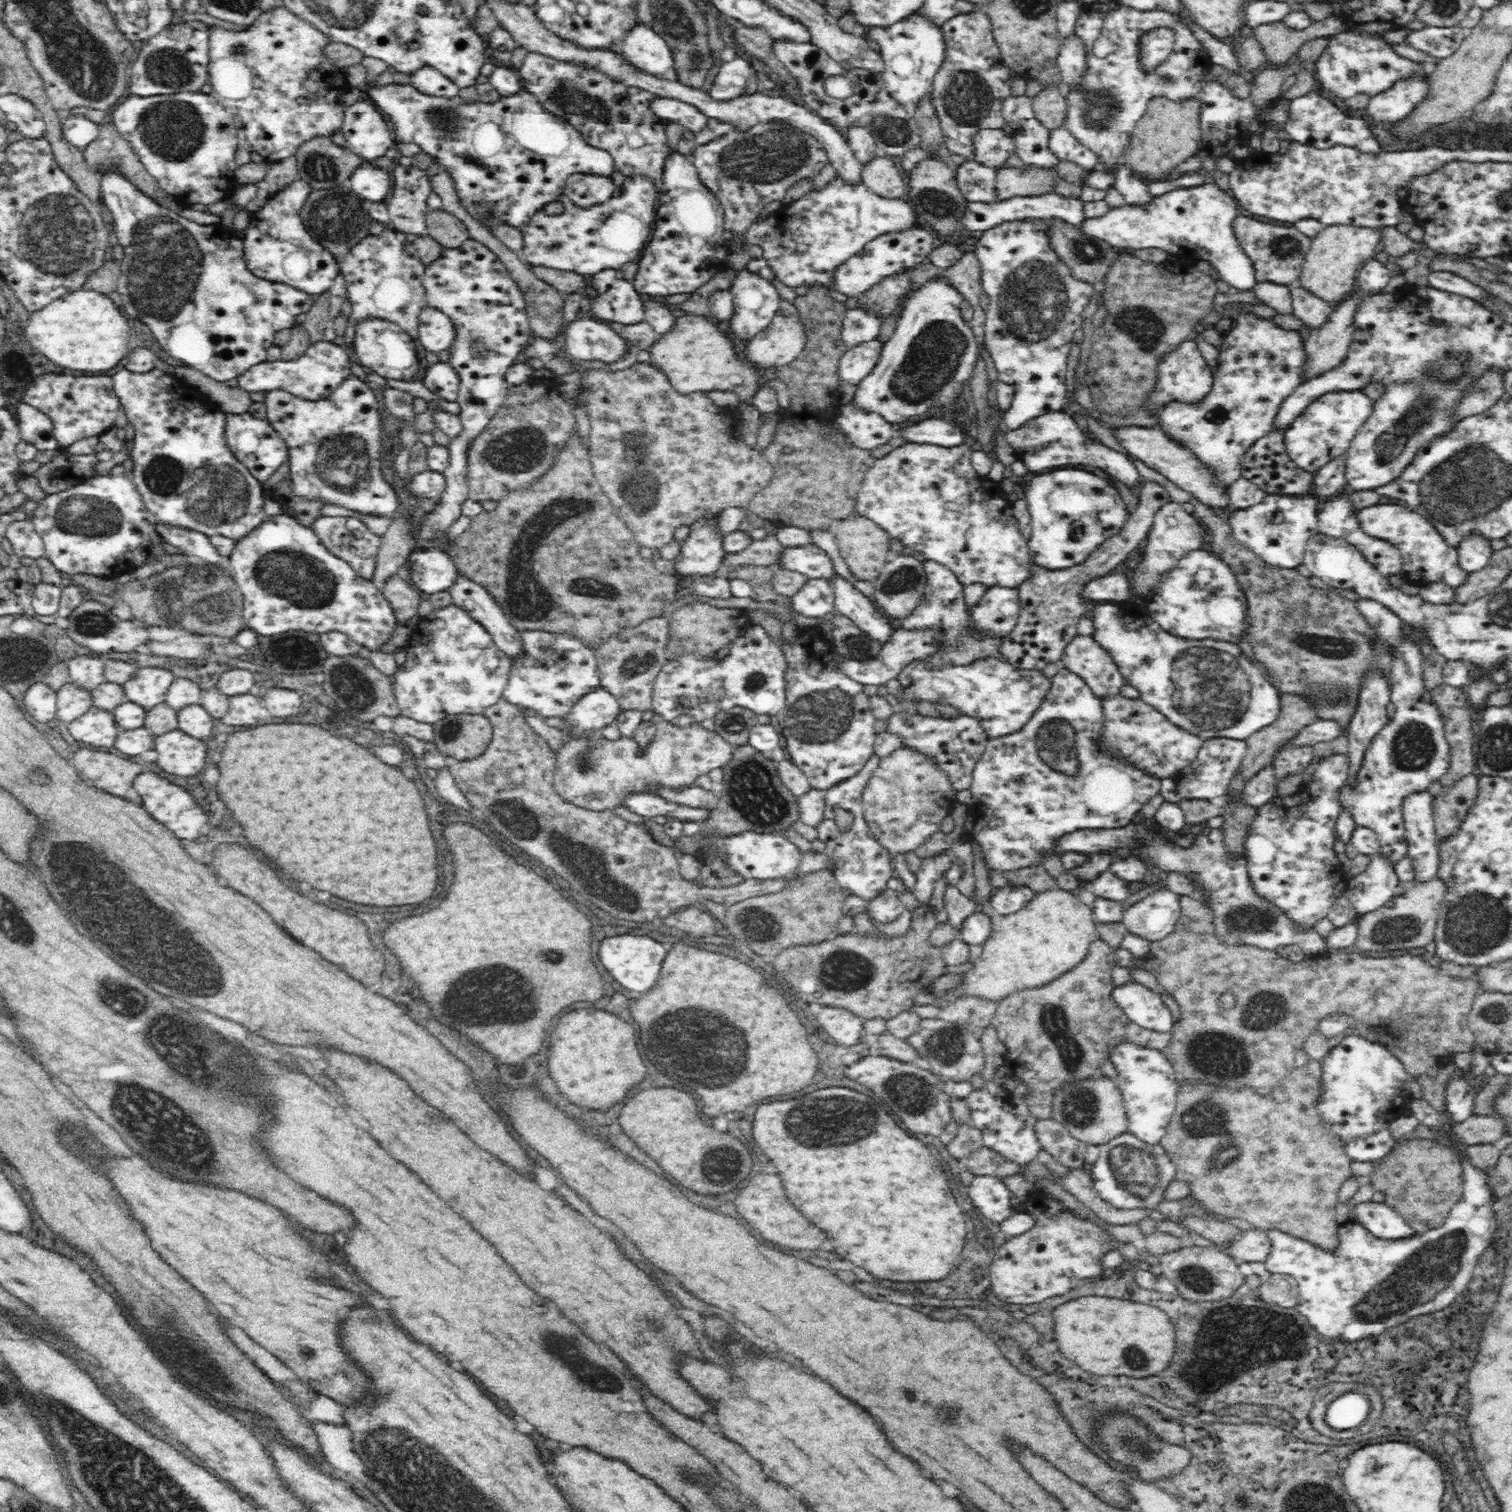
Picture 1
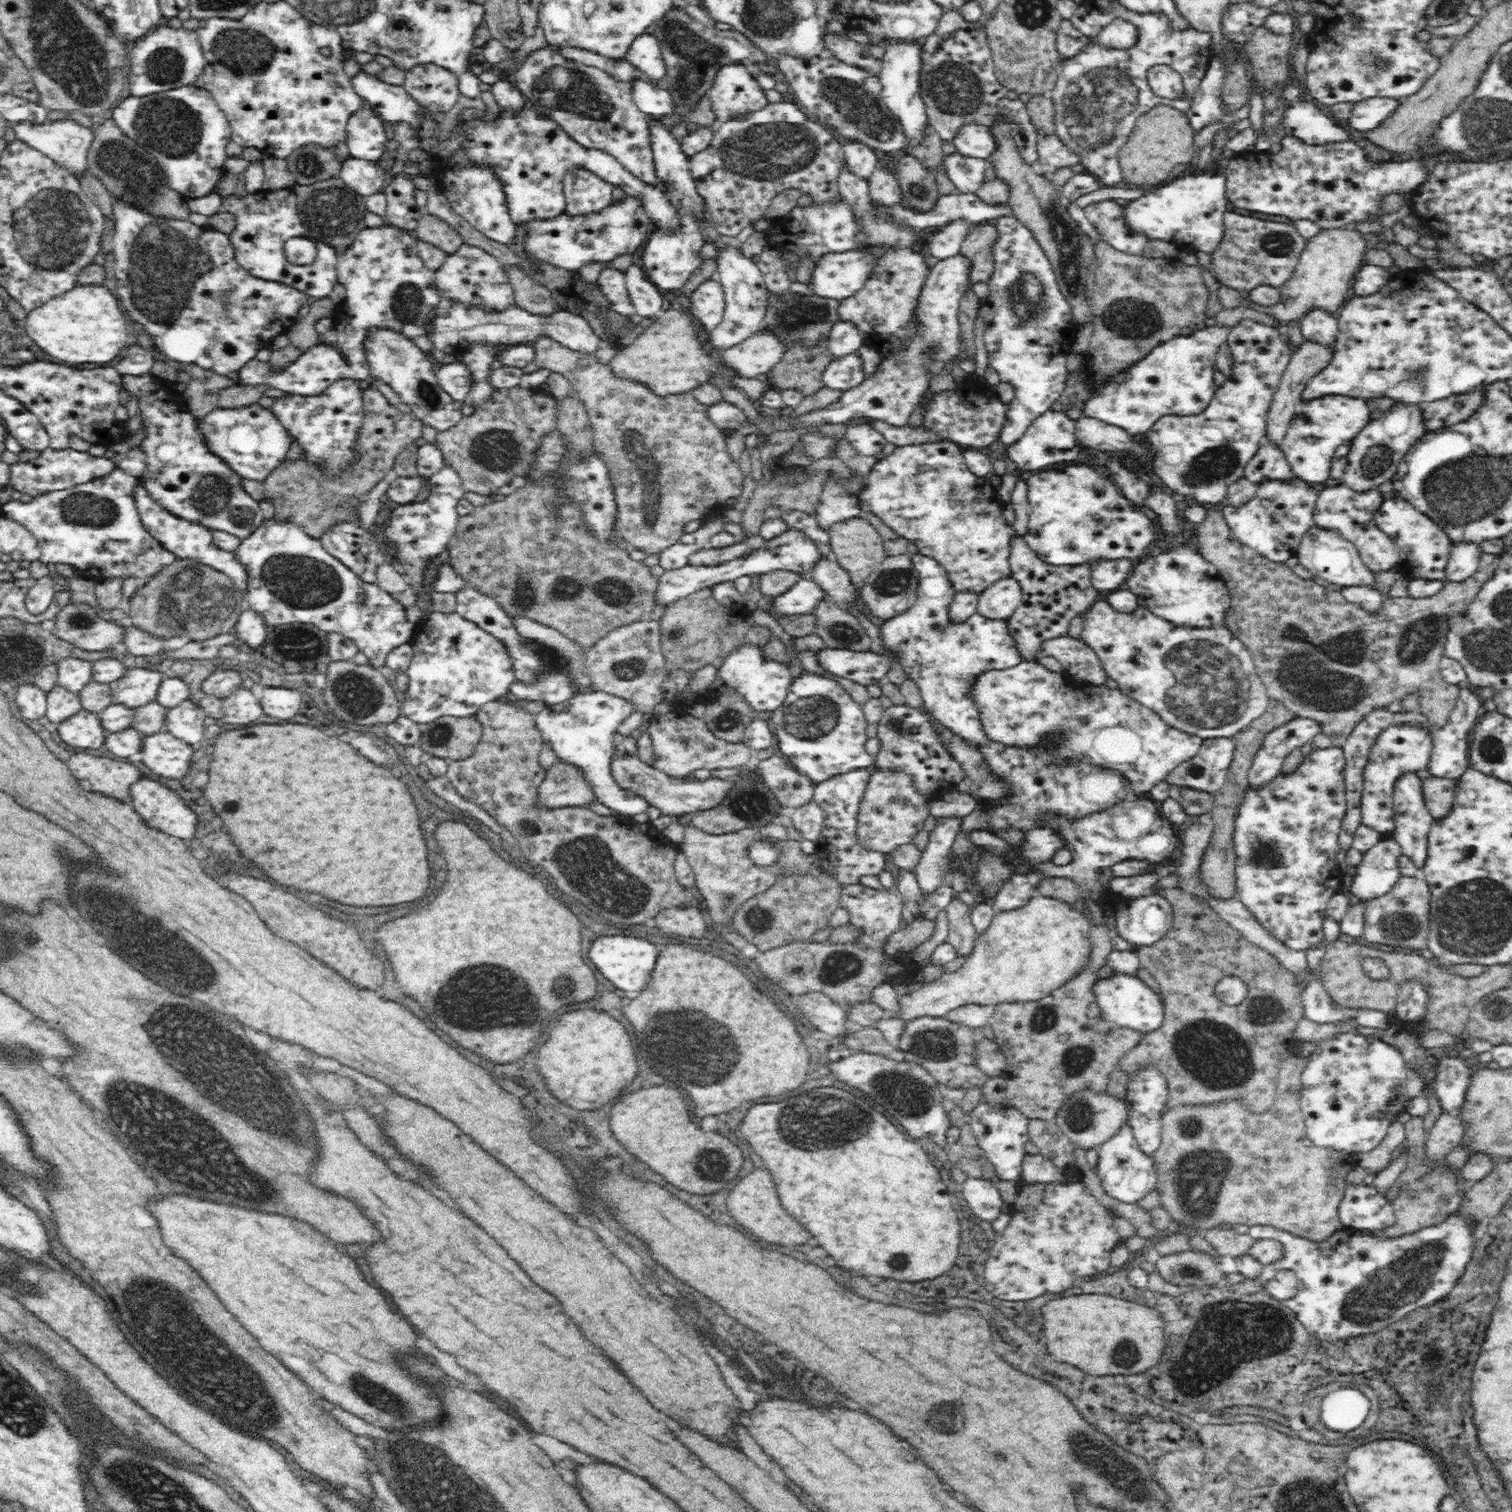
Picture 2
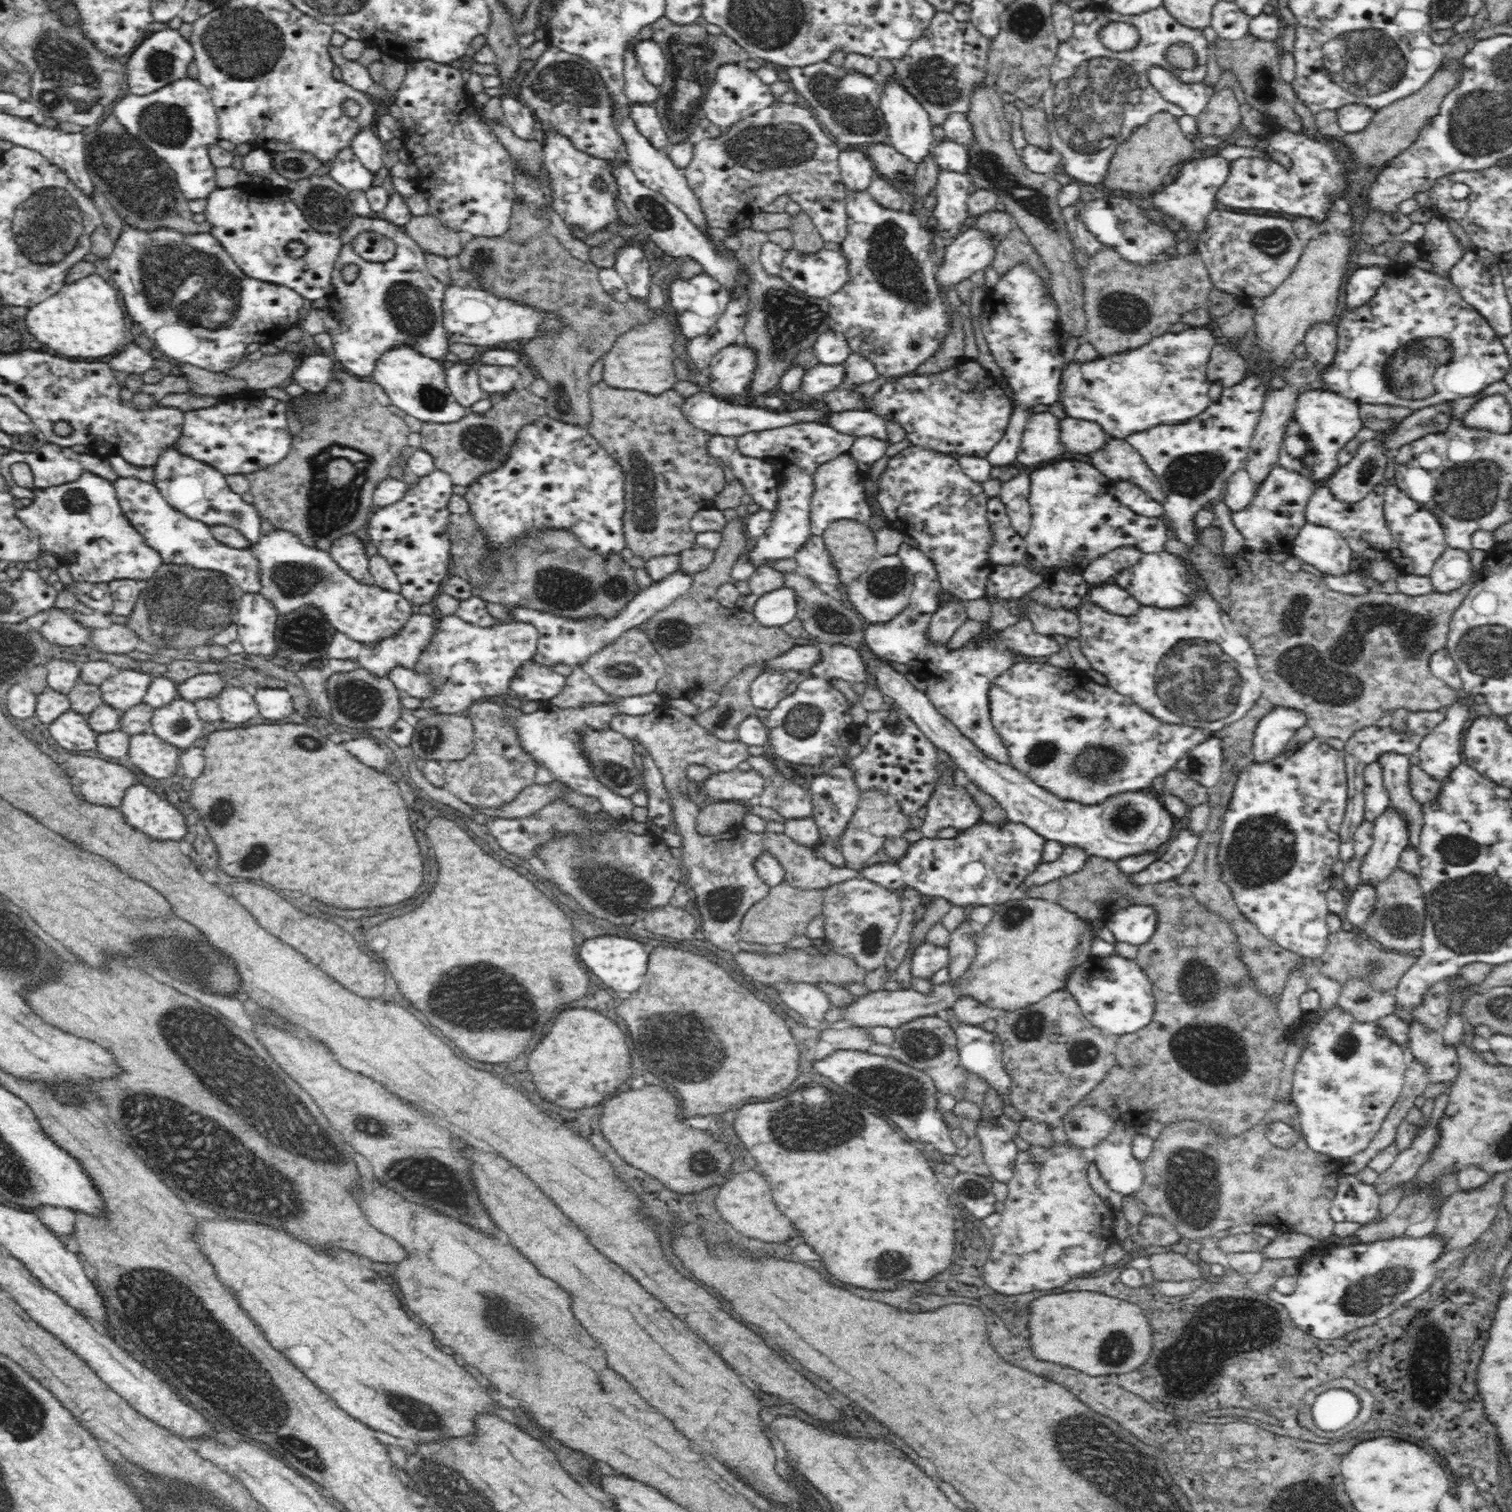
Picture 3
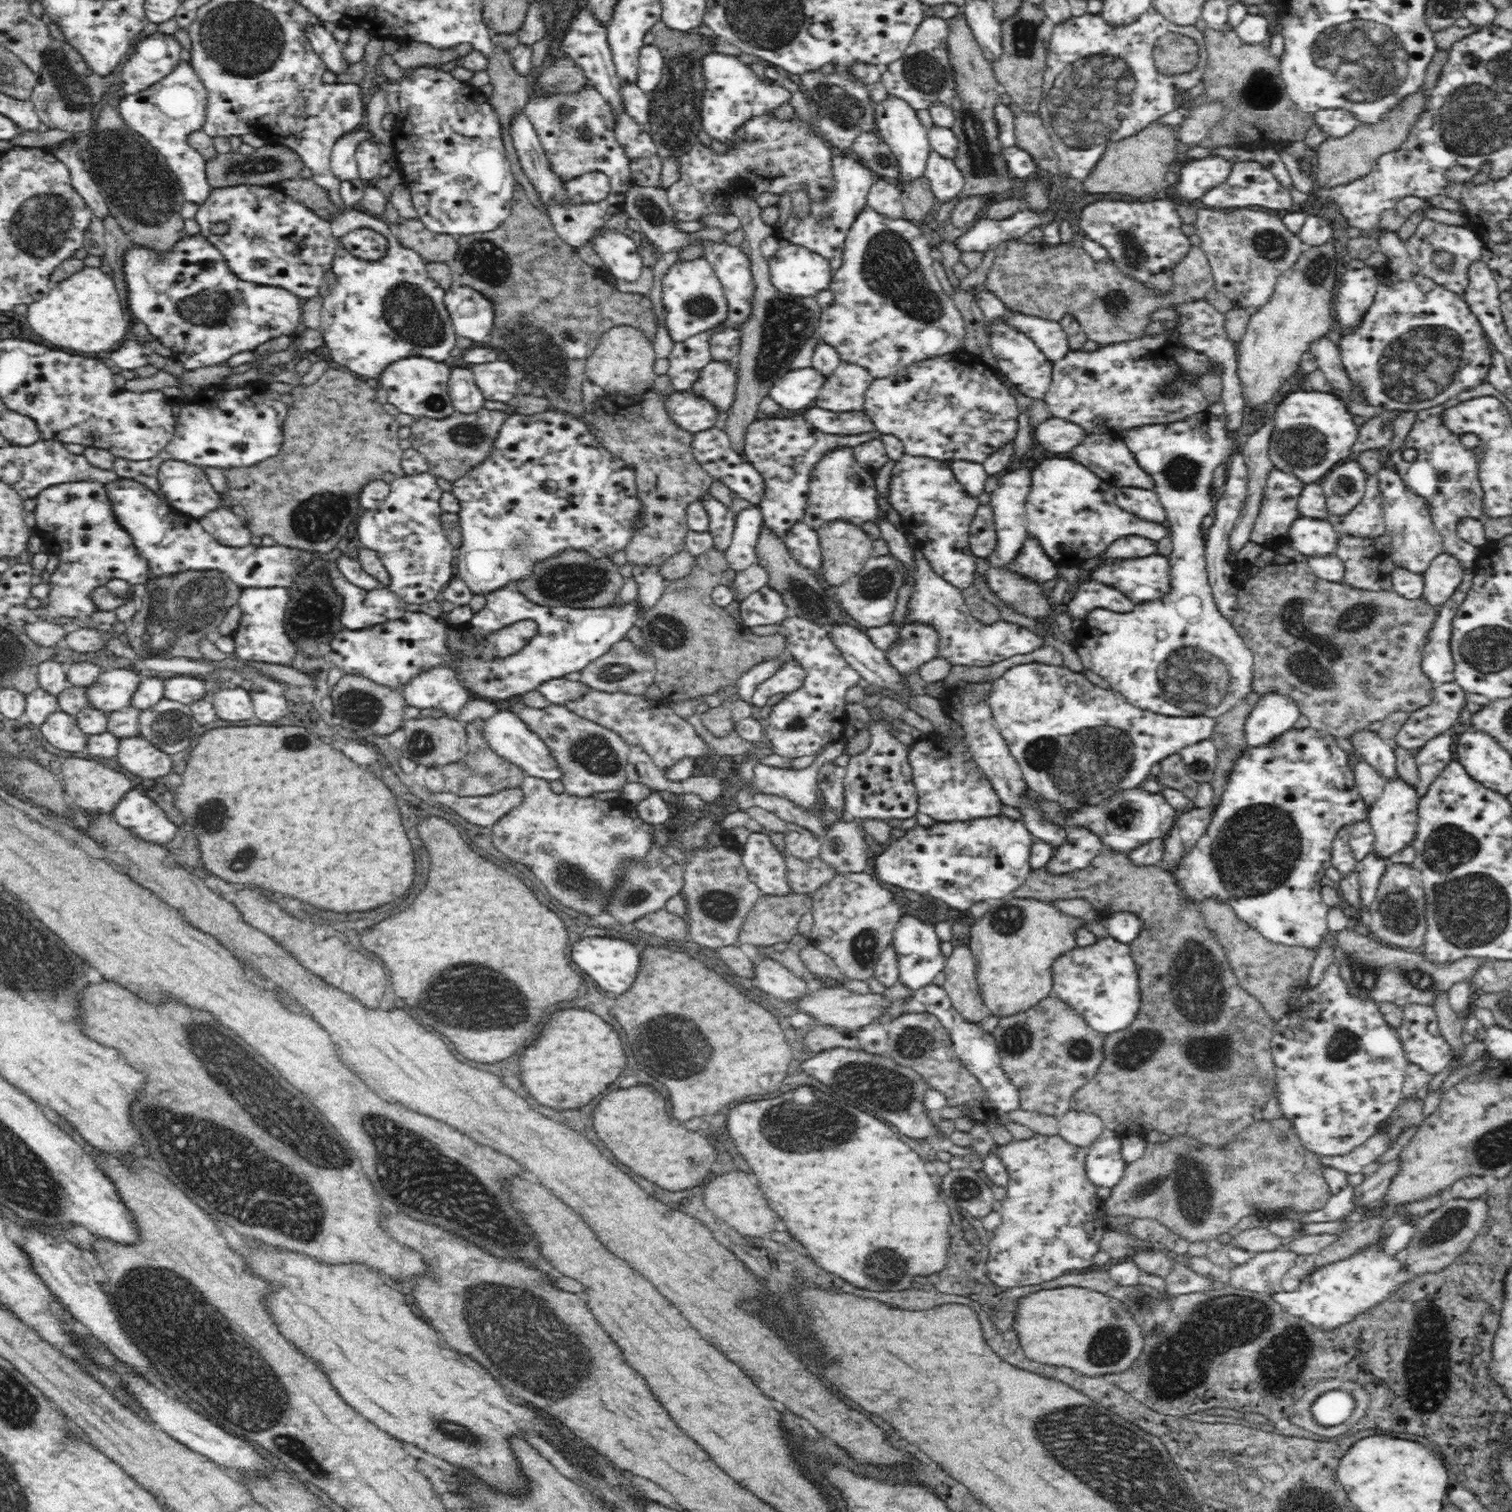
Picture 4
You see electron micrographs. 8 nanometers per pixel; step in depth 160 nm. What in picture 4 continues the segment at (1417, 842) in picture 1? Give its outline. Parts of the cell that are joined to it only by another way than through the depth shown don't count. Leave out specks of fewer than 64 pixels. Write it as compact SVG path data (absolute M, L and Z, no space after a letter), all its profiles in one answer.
M1365 731L1356 732L1356 735L1352 736L1352 745L1383 781L1399 778L1397 754L1393 744L1378 737L1376 733Z

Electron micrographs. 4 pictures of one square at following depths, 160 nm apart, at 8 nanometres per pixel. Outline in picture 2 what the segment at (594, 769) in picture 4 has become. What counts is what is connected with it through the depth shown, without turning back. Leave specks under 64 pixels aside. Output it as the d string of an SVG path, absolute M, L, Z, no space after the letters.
M638 757L612 758L611 772L616 783L624 790L632 791L656 806L664 815L682 815L698 810L710 810L719 806L728 796L729 790L734 787L731 779L718 779L710 777L705 780L686 781L668 776L665 772L658 771Z

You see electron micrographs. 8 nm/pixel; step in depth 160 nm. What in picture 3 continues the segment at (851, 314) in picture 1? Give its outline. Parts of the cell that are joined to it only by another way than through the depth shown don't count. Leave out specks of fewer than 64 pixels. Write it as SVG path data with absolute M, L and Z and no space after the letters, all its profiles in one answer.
M834 329L825 330L818 338L813 350L820 363L840 364L853 354L846 335Z

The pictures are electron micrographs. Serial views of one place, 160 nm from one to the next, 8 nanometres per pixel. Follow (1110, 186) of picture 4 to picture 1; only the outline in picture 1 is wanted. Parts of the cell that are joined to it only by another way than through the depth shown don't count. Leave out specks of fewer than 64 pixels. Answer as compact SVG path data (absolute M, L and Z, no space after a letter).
M1156 96L1148 101L1145 113L1136 124L1128 150L1122 162L1128 163L1132 170L1150 181L1164 180L1166 175L1180 163L1184 163L1193 154L1199 152L1202 142L1200 128L1200 110L1203 104L1199 96L1188 97L1179 101L1166 96Z

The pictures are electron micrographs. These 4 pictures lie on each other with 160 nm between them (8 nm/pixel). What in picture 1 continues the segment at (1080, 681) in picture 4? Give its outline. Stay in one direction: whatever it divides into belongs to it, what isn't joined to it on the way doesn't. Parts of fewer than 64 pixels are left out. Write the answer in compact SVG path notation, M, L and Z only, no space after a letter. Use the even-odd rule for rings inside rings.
M980 657L970 664L934 667L928 660L911 660L897 674L903 702L916 707L920 703L952 707L960 715L980 720L989 738L1008 735L1022 728L1040 706L1050 678L1040 670L1022 670L998 657ZM1118 695L1104 700L1103 707L1107 724L1102 741L1104 747L1111 749L1113 756L1145 768L1161 779L1172 776L1174 772L1187 768L1196 761L1204 738L1176 726L1142 699Z

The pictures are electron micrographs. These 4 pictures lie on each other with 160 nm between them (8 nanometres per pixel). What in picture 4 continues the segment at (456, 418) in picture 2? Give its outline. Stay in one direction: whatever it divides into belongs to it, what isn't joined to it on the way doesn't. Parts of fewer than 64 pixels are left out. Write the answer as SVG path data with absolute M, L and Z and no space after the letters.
M408 356L394 360L382 369L376 380L388 394L387 402L398 408L400 413L417 418L443 420L457 411L448 392L451 364L428 360L424 356Z

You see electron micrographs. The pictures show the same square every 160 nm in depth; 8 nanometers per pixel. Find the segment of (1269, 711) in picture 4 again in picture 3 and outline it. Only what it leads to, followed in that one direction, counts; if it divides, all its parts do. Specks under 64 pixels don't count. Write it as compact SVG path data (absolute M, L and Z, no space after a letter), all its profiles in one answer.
M1277 706L1256 726L1251 748L1256 765L1268 765L1285 751L1296 730L1308 725L1308 717L1300 711Z

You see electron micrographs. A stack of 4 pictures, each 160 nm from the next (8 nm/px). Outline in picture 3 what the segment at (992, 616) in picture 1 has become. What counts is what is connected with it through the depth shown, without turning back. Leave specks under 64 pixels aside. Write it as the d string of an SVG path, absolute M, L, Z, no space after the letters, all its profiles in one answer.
M996 566L985 588L988 604L996 600L1018 600L1041 583L1042 577L1024 567Z

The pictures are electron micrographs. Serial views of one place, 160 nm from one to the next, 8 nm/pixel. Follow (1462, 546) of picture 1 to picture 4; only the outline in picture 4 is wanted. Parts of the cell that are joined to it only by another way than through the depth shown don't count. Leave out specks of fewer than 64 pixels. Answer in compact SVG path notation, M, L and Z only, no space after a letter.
M1446 551L1440 553L1423 573L1422 598L1434 606L1444 604L1463 582L1465 569L1462 564L1458 557Z

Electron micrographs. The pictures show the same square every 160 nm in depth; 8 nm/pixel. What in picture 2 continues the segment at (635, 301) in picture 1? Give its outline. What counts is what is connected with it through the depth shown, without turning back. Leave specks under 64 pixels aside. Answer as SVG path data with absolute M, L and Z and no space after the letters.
M605 266L600 273L597 284L608 302L610 311L636 320L637 313L625 282L625 273Z

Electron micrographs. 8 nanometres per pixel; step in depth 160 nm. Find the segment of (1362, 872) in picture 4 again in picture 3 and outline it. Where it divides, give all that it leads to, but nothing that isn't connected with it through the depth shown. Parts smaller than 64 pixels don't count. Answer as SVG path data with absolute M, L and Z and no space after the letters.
M1359 884L1353 893L1343 916L1345 926L1346 928L1365 930L1366 923L1372 914L1372 908L1376 903L1375 888Z

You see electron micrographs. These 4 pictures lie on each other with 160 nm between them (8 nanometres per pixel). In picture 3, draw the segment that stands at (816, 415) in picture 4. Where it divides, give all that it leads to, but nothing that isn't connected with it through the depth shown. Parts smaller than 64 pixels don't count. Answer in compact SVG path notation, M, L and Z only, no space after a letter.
M856 409L842 413L833 412L825 424L853 437L875 436L877 439L888 442L886 422L872 410Z

